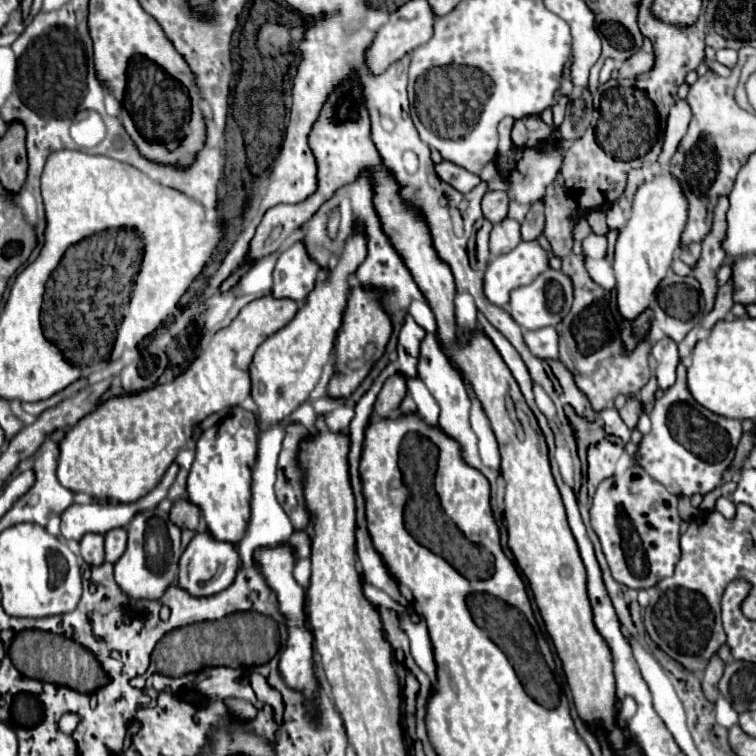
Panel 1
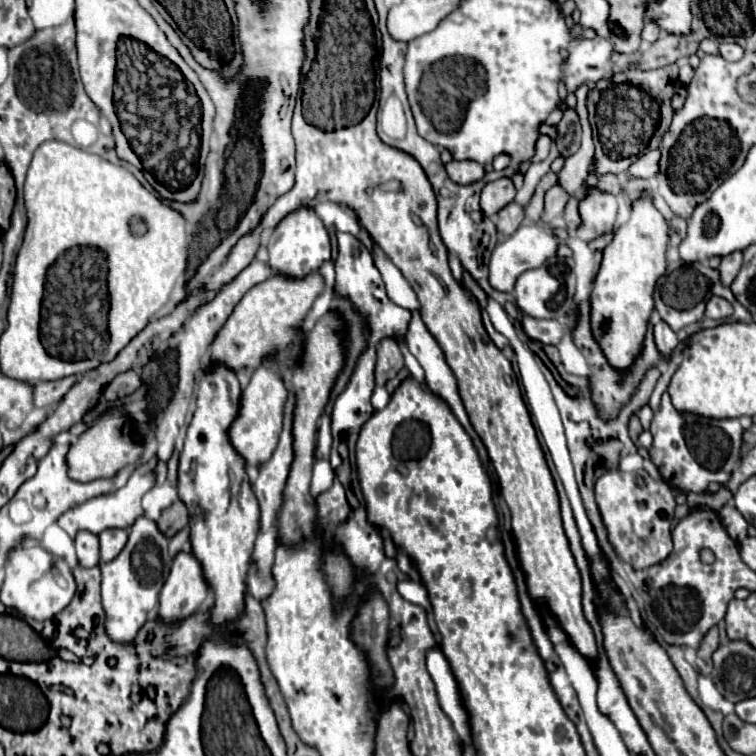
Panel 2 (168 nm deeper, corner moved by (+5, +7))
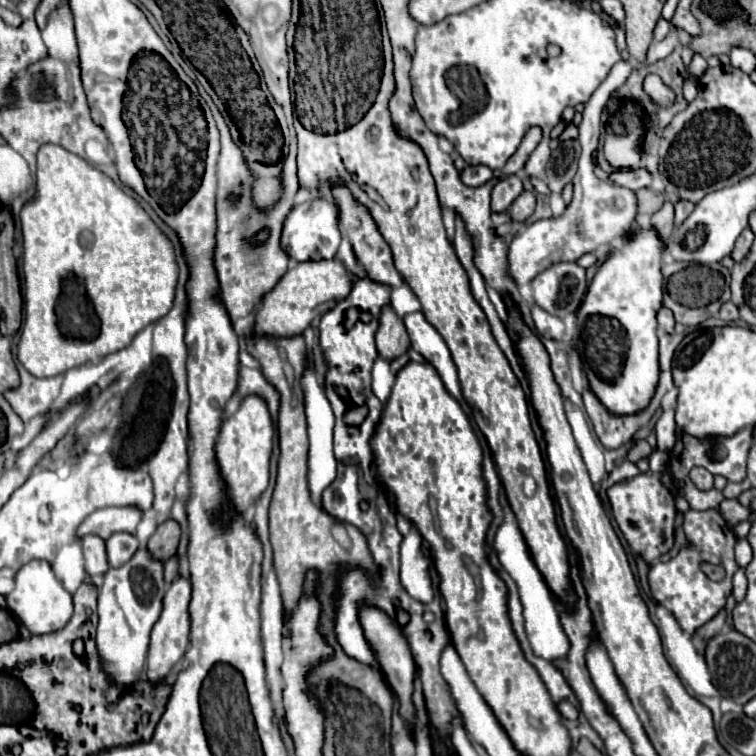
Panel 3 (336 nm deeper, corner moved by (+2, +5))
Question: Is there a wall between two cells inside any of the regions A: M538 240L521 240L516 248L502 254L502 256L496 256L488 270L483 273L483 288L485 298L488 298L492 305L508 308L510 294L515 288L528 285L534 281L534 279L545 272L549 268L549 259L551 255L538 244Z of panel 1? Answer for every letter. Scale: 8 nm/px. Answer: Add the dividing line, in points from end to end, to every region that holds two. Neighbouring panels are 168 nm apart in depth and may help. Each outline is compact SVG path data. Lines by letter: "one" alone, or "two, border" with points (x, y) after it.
A: one

